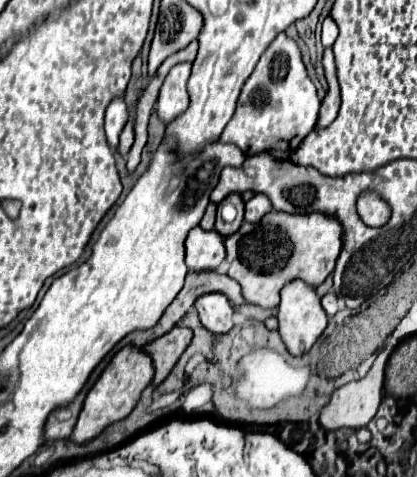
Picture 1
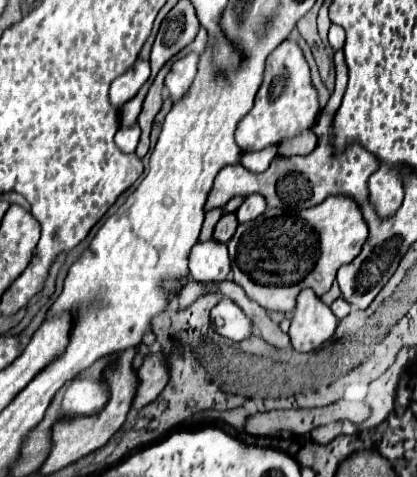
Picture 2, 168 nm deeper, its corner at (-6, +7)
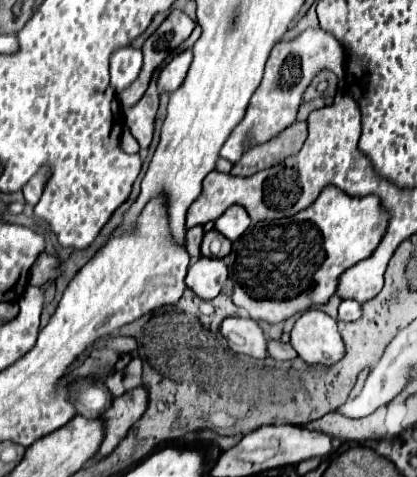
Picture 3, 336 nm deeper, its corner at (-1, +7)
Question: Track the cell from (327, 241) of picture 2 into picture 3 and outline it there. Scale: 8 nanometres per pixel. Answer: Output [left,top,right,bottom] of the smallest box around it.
[225,187,387,323]

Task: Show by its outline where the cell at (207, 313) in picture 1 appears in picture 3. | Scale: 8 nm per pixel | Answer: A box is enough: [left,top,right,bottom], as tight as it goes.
[221,317,267,357]

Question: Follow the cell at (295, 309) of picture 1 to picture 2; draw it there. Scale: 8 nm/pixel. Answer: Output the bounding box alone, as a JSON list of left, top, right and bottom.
[288,289,338,353]

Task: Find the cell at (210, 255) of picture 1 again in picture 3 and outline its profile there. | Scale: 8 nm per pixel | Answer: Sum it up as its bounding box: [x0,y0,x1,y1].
[185,257,229,299]

